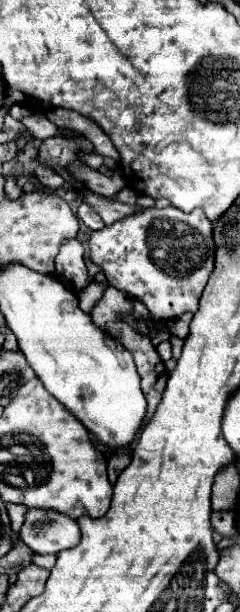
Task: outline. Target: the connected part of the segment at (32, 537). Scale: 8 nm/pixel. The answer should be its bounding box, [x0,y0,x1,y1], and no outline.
[18,508,80,554]

